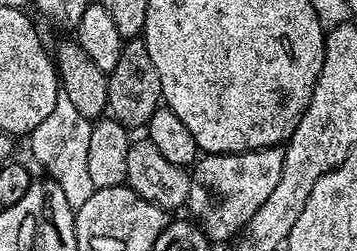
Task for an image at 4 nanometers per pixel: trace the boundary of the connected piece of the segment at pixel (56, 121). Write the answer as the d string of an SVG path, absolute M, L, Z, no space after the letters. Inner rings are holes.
M60 98L53 106L53 114L49 114L49 118L45 118L45 122L41 122L41 126L37 126L29 133L29 141L31 140L31 152L35 155L35 160L44 168L46 175L57 182L57 186L61 186L61 190L65 193L65 202L69 202L71 208L80 208L85 206L85 202L89 202L89 198L95 192L93 182L89 179L89 134L91 133L92 121L85 118L85 114L81 114L81 110L77 110L77 106L73 106L73 102L69 102L65 98Z

